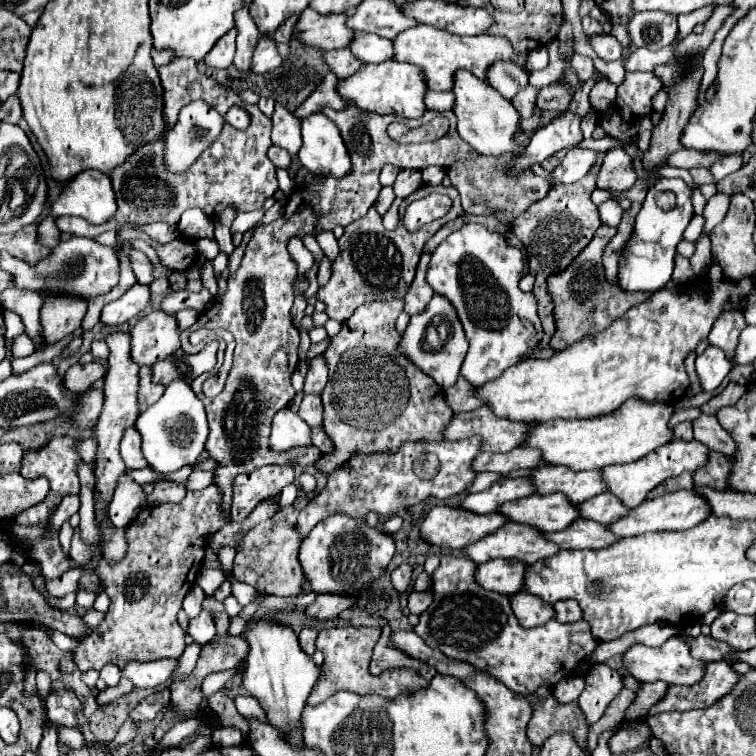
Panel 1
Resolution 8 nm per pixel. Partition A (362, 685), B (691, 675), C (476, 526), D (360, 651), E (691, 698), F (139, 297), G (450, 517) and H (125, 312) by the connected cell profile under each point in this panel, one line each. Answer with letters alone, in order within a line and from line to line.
A D
B
C G
E
F H

